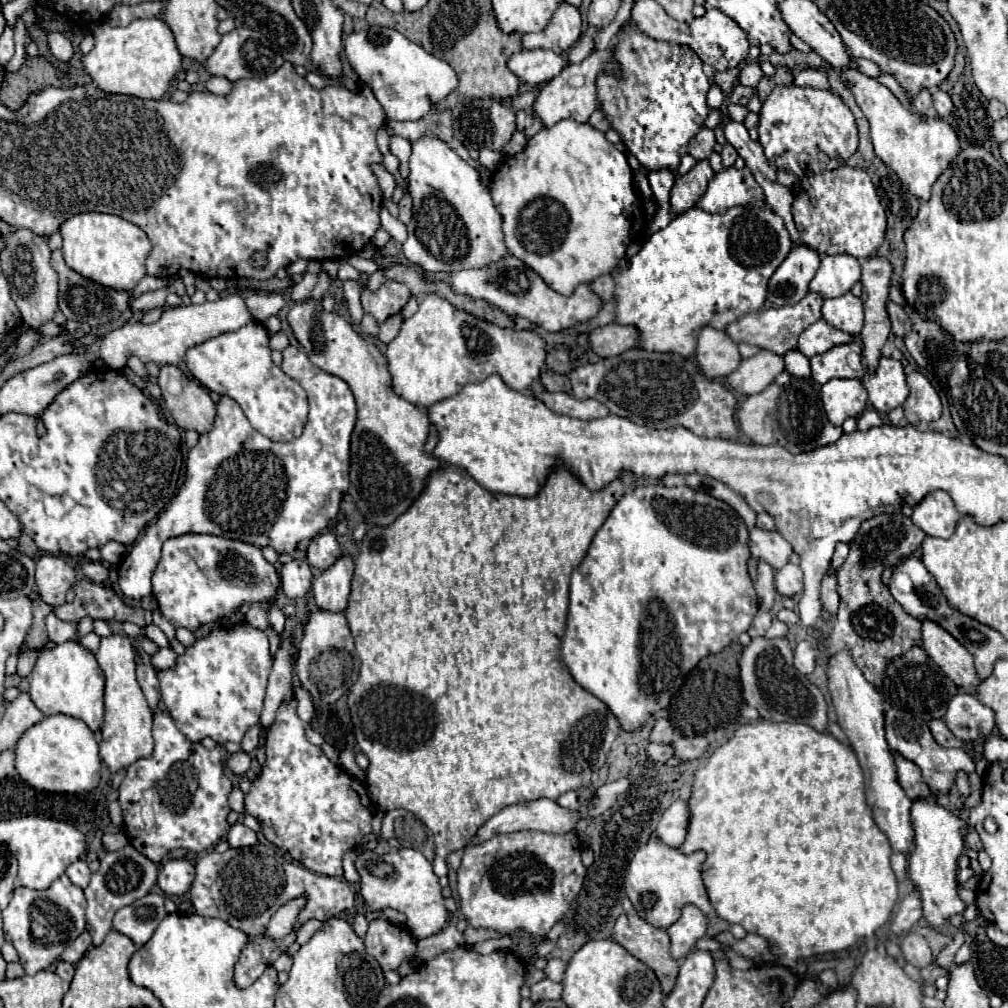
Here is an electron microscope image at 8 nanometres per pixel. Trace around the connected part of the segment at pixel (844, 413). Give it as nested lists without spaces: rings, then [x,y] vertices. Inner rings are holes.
[[[831,380],[821,386],[821,400],[831,424],[841,426],[847,418],[857,418],[867,404],[861,380]]]

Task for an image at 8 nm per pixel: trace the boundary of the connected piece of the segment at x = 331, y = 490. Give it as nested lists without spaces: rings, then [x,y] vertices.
[[[287,346],[287,348],[283,350],[281,370],[283,370],[287,376],[291,376],[293,380],[297,380],[297,382],[305,388],[305,392],[307,392],[307,398],[309,398],[309,418],[307,418],[307,424],[305,424],[303,434],[301,434],[299,438],[295,438],[293,442],[273,442],[273,440],[269,440],[267,436],[263,436],[263,434],[259,434],[257,430],[253,430],[253,426],[249,424],[249,420],[247,420],[247,416],[243,414],[241,406],[239,406],[233,398],[221,396],[221,400],[219,400],[219,404],[217,404],[217,418],[215,418],[213,430],[207,432],[207,434],[201,434],[197,446],[193,446],[193,448],[189,450],[189,458],[187,458],[187,464],[185,464],[185,480],[183,480],[183,486],[179,488],[177,496],[171,500],[171,504],[157,516],[157,522],[155,522],[155,524],[149,524],[147,530],[145,530],[145,534],[143,534],[143,538],[131,546],[131,552],[129,552],[129,558],[127,558],[129,568],[127,568],[125,574],[119,574],[119,588],[121,592],[125,594],[125,598],[129,598],[129,600],[141,600],[141,598],[145,598],[145,596],[151,594],[151,574],[153,574],[155,566],[159,564],[161,546],[163,546],[165,540],[169,540],[169,538],[173,538],[173,536],[181,536],[181,534],[189,534],[189,532],[213,534],[213,536],[223,536],[223,538],[233,538],[233,540],[249,542],[249,544],[255,544],[255,546],[259,546],[259,548],[271,546],[271,548],[275,548],[279,554],[283,554],[283,552],[293,554],[293,550],[297,548],[297,544],[299,544],[301,540],[311,540],[311,538],[317,536],[319,532],[327,530],[327,522],[329,522],[333,516],[337,516],[341,498],[343,498],[343,494],[347,492],[347,486],[349,486],[349,478],[347,478],[347,470],[349,470],[349,438],[351,438],[351,432],[353,432],[353,426],[355,426],[355,398],[353,398],[353,392],[351,392],[351,388],[347,386],[347,382],[341,380],[339,376],[333,376],[333,374],[323,372],[321,368],[313,366],[311,360],[307,358],[307,354],[305,354],[301,348],[297,348],[297,346]]]

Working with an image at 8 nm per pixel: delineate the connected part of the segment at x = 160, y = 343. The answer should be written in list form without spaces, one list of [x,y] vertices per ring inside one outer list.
[[[225,296],[217,302],[205,302],[199,306],[167,308],[157,322],[151,322],[151,324],[133,322],[109,332],[101,342],[101,358],[115,370],[125,366],[129,356],[137,356],[141,362],[153,362],[157,366],[179,364],[191,346],[197,346],[207,338],[219,336],[223,332],[239,330],[251,320],[253,318],[241,296]]]

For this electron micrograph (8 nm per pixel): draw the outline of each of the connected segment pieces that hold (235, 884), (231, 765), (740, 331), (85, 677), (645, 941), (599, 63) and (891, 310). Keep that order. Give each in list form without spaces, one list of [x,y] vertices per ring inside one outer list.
[[[255,844],[251,848],[229,848],[223,854],[207,852],[195,862],[197,876],[191,886],[191,902],[199,916],[219,918],[249,934],[249,944],[243,948],[237,964],[235,964],[235,984],[237,988],[251,986],[267,966],[271,966],[287,948],[295,942],[297,934],[291,932],[281,940],[263,938],[263,928],[275,910],[295,896],[307,896],[307,906],[299,914],[295,930],[303,926],[307,920],[329,920],[345,910],[353,908],[353,890],[349,882],[323,876],[307,870],[301,864],[289,862],[283,854],[277,852],[275,846]]]
[[[239,750],[239,752],[225,758],[225,768],[231,770],[235,776],[243,776],[249,766],[251,766],[251,756],[245,754],[243,750]]]
[[[809,292],[801,302],[793,304],[793,306],[781,306],[781,308],[769,308],[769,310],[759,310],[759,312],[745,314],[739,320],[731,322],[725,330],[725,334],[735,344],[745,342],[745,344],[757,346],[761,350],[769,350],[773,354],[785,354],[789,350],[795,350],[799,334],[807,326],[811,326],[813,322],[817,322],[821,318],[821,304],[823,304],[823,298],[819,294]]]
[[[63,642],[53,650],[39,652],[37,664],[31,672],[29,696],[33,704],[45,714],[67,714],[83,720],[91,732],[97,732],[103,724],[103,670],[95,662],[93,652],[85,650],[79,642]]]
[[[621,914],[615,922],[613,940],[657,974],[665,994],[673,990],[679,962],[669,956],[669,936],[665,930],[653,928],[639,916]]]
[[[611,48],[593,52],[581,64],[569,64],[567,68],[561,70],[559,76],[555,76],[553,80],[549,80],[541,88],[537,100],[531,106],[531,112],[543,122],[545,128],[549,128],[549,126],[553,126],[553,124],[557,124],[559,120],[565,120],[565,118],[573,118],[575,122],[587,122],[589,116],[593,114],[593,110],[599,108],[599,98],[597,98],[597,90],[595,90],[595,78],[597,78],[597,74],[599,72],[615,74],[615,68],[617,66],[613,62]]]
[[[889,300],[887,302],[887,314],[889,314],[889,320],[891,320],[891,332],[895,336],[905,336],[907,330],[911,330],[911,322],[909,322],[905,310],[899,304]]]

